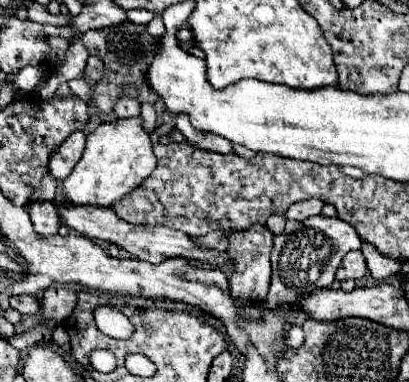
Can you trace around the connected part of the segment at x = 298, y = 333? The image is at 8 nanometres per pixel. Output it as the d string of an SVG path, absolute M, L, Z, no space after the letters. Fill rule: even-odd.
M290 327L286 333L286 343L288 347L298 347L304 343L304 333L300 327Z

